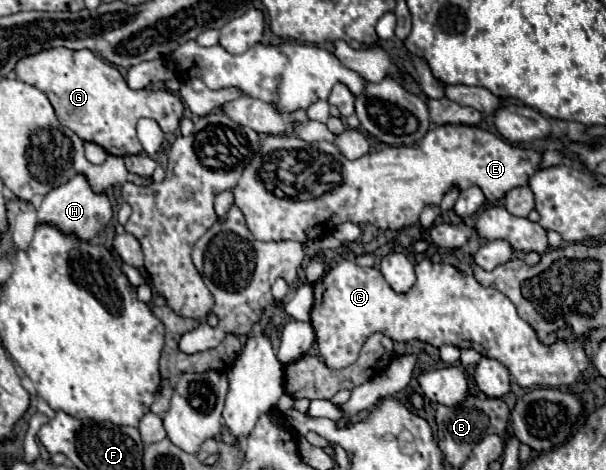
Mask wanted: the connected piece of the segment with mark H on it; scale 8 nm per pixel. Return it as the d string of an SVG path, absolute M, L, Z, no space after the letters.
M74 175L68 183L52 189L38 207L40 223L54 223L64 233L76 233L84 241L90 241L100 229L104 229L110 223L110 219L112 219L112 207L108 195L92 191L86 175Z

